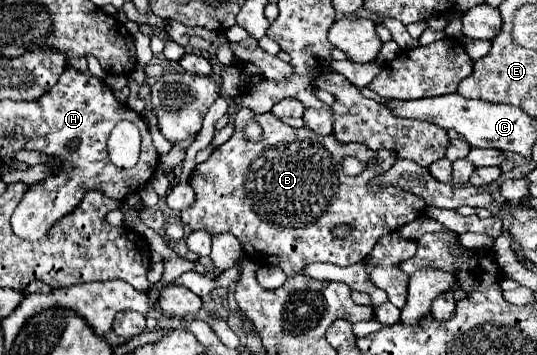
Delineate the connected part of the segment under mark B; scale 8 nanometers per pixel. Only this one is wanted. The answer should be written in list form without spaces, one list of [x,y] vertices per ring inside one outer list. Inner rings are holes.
[[[240,109],[234,117],[234,135],[224,145],[214,149],[210,159],[196,165],[190,177],[190,185],[196,191],[196,203],[184,209],[180,213],[180,219],[190,231],[206,231],[210,235],[232,233],[234,237],[238,237],[244,253],[252,261],[266,265],[272,261],[272,257],[276,257],[276,265],[280,265],[288,277],[298,275],[300,269],[304,269],[304,265],[312,261],[326,261],[326,263],[348,267],[362,261],[362,257],[372,251],[374,243],[382,235],[396,231],[398,227],[422,217],[426,209],[420,197],[408,191],[400,191],[396,187],[384,189],[380,193],[368,191],[370,179],[386,171],[390,165],[394,165],[396,159],[398,159],[396,153],[386,149],[370,151],[368,147],[360,143],[342,143],[334,135],[324,137],[314,133],[308,127],[294,129],[282,123],[280,119],[272,117],[272,113],[254,115],[250,109]],[[248,119],[256,119],[264,131],[264,139],[256,145],[248,143],[242,135],[242,127]],[[346,155],[352,155],[364,163],[368,161],[374,161],[374,163],[368,165],[360,175],[346,177],[340,165],[342,157]],[[340,223],[352,225],[354,231],[344,239],[334,239],[332,229],[334,225],[340,225]]]

